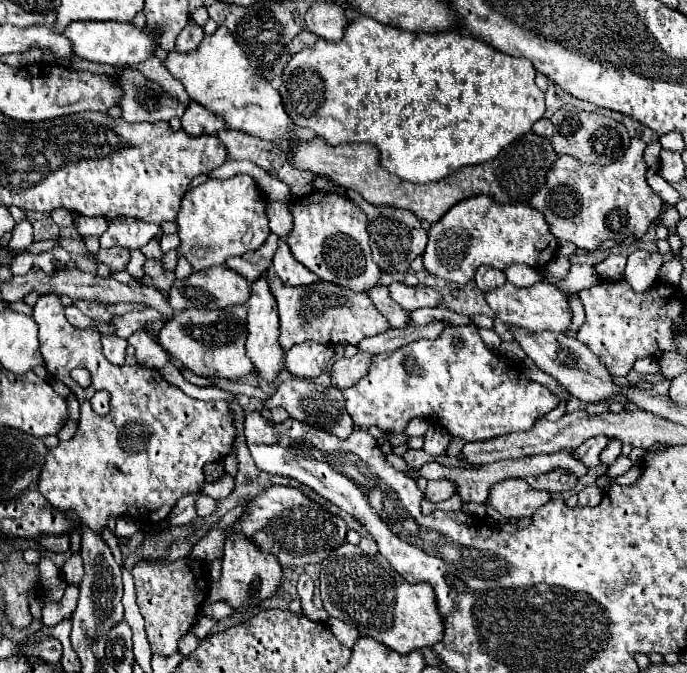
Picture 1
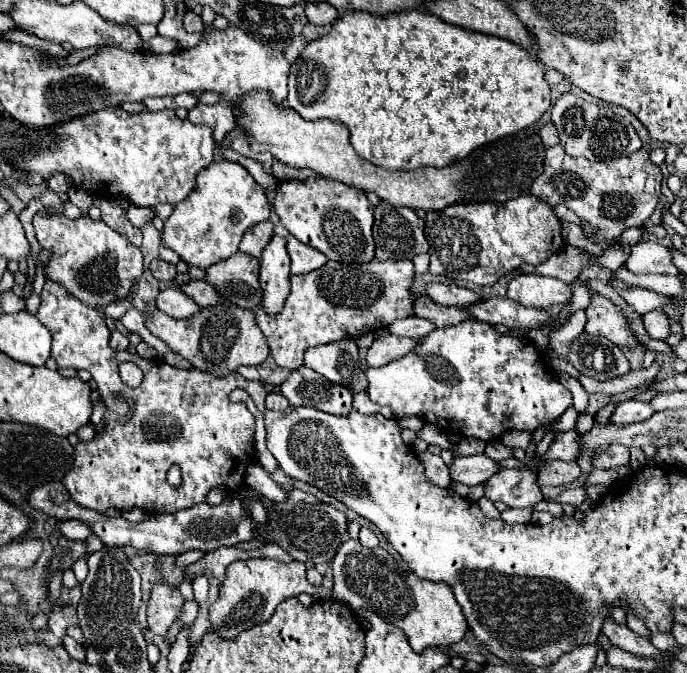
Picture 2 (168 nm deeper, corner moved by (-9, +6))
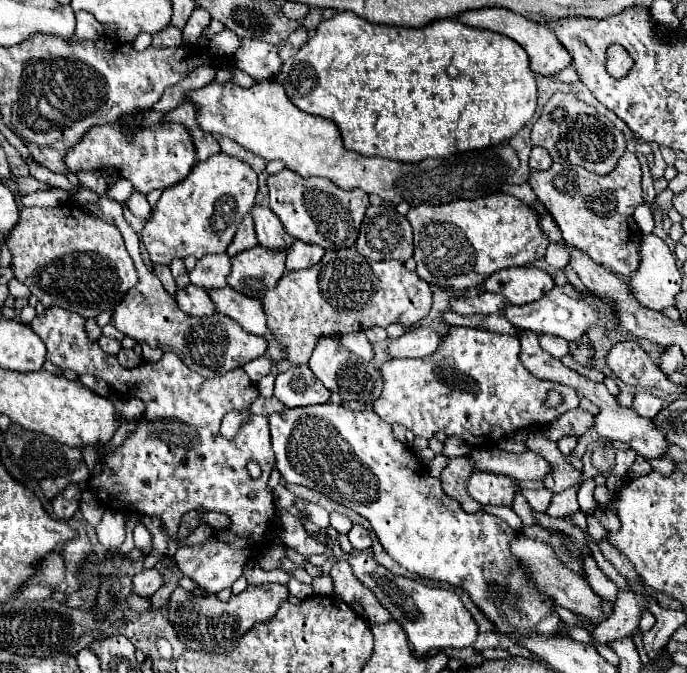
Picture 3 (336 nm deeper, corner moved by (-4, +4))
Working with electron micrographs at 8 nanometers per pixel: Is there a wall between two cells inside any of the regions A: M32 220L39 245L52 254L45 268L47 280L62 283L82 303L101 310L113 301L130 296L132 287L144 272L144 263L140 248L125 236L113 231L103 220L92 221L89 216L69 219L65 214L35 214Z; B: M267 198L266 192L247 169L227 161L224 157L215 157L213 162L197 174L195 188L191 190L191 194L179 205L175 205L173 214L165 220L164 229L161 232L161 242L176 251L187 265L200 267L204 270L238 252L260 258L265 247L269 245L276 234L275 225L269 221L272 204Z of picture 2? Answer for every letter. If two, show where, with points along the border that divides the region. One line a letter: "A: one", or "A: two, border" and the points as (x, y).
A: one
B: two, border (268, 220), (254, 225), (243, 235), (238, 244), (238, 251)

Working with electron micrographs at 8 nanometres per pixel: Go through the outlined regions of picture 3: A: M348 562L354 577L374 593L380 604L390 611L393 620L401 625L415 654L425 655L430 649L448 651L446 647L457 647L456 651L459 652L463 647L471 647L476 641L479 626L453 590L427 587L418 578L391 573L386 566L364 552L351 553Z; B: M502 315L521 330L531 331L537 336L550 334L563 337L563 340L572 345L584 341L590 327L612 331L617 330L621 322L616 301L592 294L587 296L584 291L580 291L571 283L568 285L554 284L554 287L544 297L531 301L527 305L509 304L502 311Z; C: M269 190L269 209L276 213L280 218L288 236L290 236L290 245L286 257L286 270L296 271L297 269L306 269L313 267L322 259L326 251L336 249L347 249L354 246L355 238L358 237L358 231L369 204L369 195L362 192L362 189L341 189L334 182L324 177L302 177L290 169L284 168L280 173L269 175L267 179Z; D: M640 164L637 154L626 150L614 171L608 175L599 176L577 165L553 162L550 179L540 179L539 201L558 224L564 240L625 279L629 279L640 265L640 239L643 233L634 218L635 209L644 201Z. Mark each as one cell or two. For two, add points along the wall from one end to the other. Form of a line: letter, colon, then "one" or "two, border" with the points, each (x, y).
A: one
B: one
C: two, border (292, 240), (299, 239), (304, 242), (314, 242), (327, 250)
D: one

